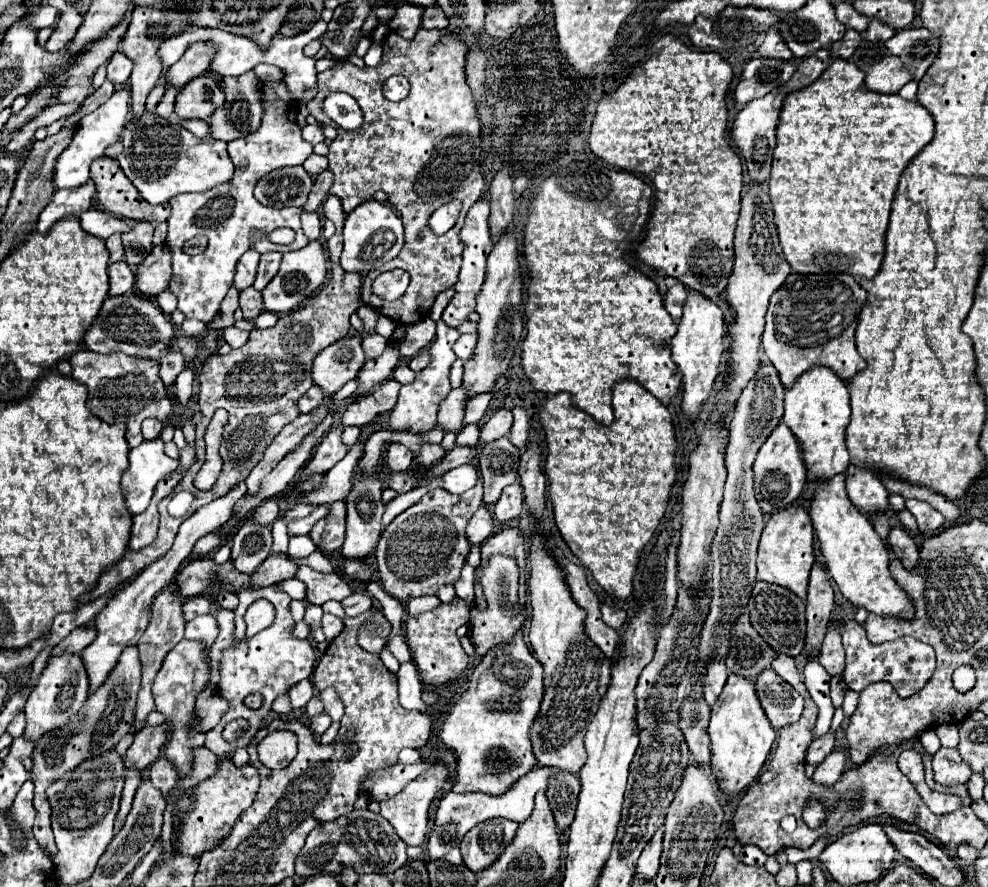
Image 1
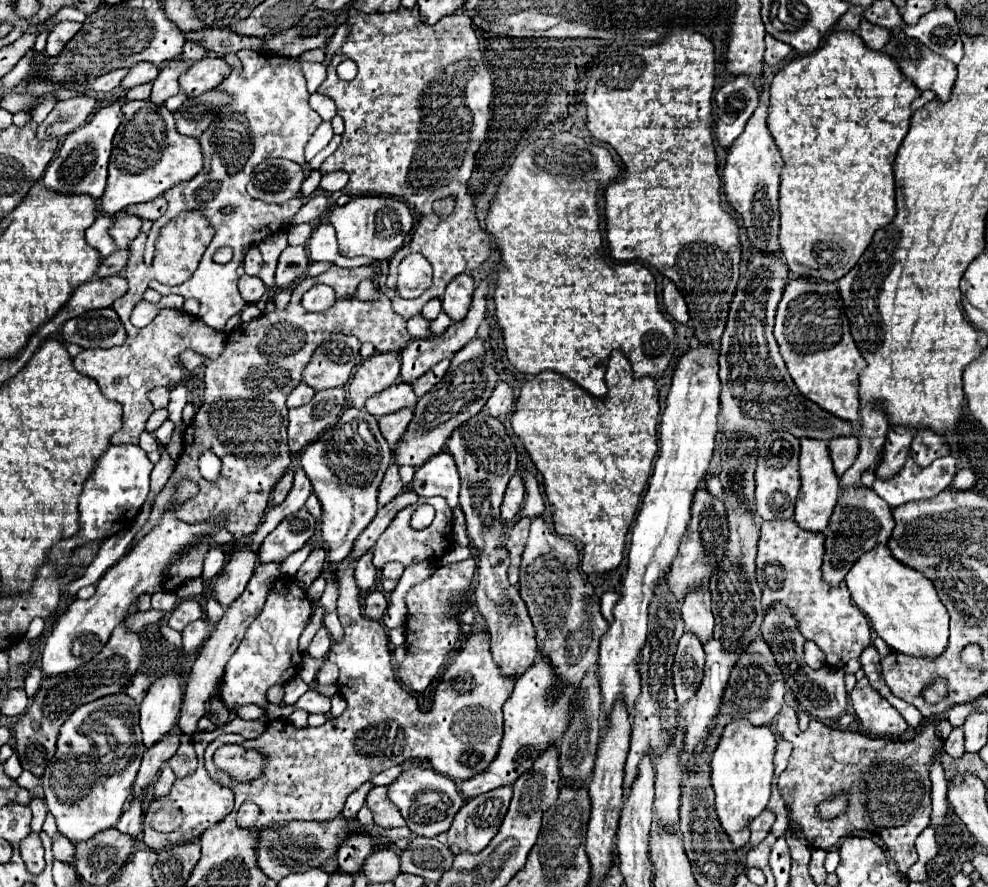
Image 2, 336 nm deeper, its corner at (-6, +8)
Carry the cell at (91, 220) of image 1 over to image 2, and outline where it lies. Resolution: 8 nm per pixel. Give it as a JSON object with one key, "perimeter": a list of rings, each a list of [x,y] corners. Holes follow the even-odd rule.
{"perimeter":[[[109,214],[97,216],[97,220],[87,228],[87,234],[85,234],[85,236],[87,236],[87,242],[89,242],[93,248],[97,248],[103,258],[109,256],[109,254],[113,254],[113,252],[117,250],[115,240],[113,240],[111,234],[109,234],[109,228],[113,226],[113,220],[111,220],[111,218],[113,218],[113,216],[109,216]]]}

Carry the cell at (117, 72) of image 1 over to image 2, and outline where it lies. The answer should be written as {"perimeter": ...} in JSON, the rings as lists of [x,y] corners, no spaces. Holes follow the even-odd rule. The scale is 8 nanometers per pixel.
{"perimeter":[[[119,68],[119,70],[113,70],[113,72],[109,72],[109,74],[103,74],[103,76],[95,78],[93,90],[95,90],[95,92],[111,92],[113,88],[119,86],[119,82],[127,76],[127,72],[129,72],[127,68]]]}

